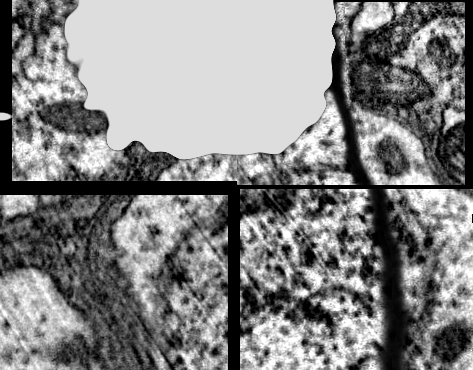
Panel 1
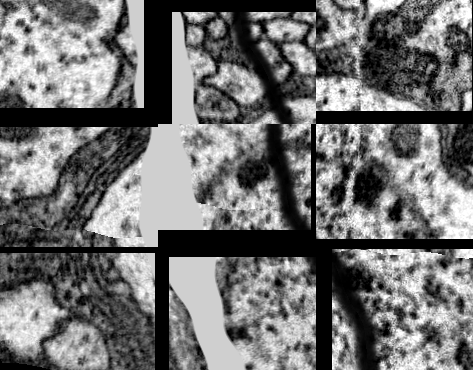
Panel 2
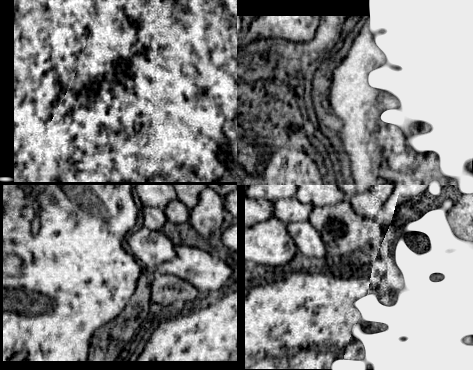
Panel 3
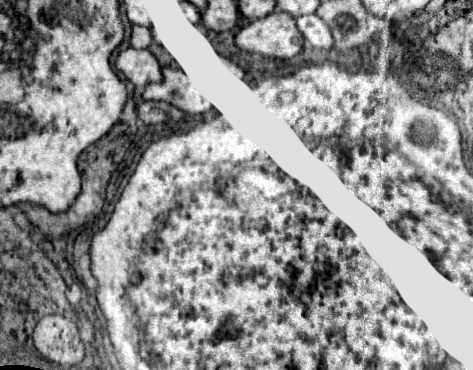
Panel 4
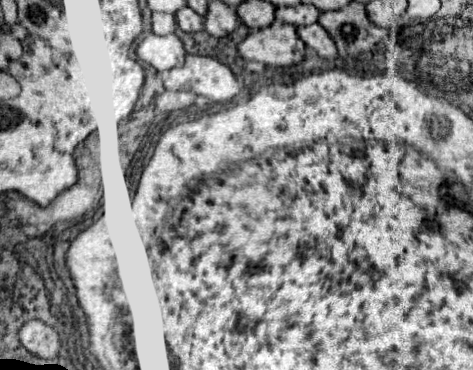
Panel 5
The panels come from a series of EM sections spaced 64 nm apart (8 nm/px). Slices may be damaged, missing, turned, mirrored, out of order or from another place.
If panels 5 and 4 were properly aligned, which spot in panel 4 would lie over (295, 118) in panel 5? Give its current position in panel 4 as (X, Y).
(289, 108)

